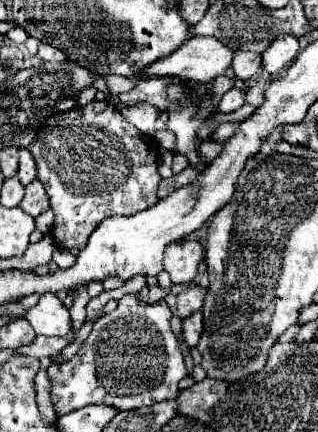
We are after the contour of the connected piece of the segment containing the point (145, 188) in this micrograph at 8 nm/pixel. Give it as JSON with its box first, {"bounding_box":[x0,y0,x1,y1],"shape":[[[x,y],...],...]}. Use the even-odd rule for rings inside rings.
{"bounding_box":[30,100,162,250],"shape":[[[92,100],[86,106],[74,106],[66,112],[54,112],[48,116],[46,122],[38,128],[36,140],[30,144],[30,152],[38,166],[36,178],[44,184],[56,216],[52,224],[52,236],[62,248],[82,250],[86,246],[86,236],[90,236],[96,224],[100,224],[104,218],[114,214],[130,216],[158,202],[156,192],[162,178],[158,174],[156,144],[146,144],[146,136],[122,120],[122,114],[118,114],[116,108],[106,100]]]}

